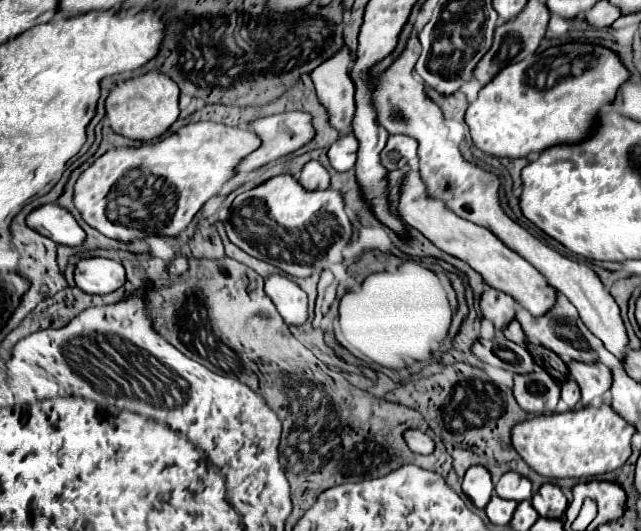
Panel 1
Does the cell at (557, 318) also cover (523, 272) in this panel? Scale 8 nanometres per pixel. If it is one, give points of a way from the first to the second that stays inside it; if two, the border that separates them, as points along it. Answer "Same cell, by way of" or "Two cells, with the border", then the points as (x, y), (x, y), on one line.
Two cells, with the border (517, 304), (527, 309), (534, 317), (541, 317), (557, 307), (557, 292)

